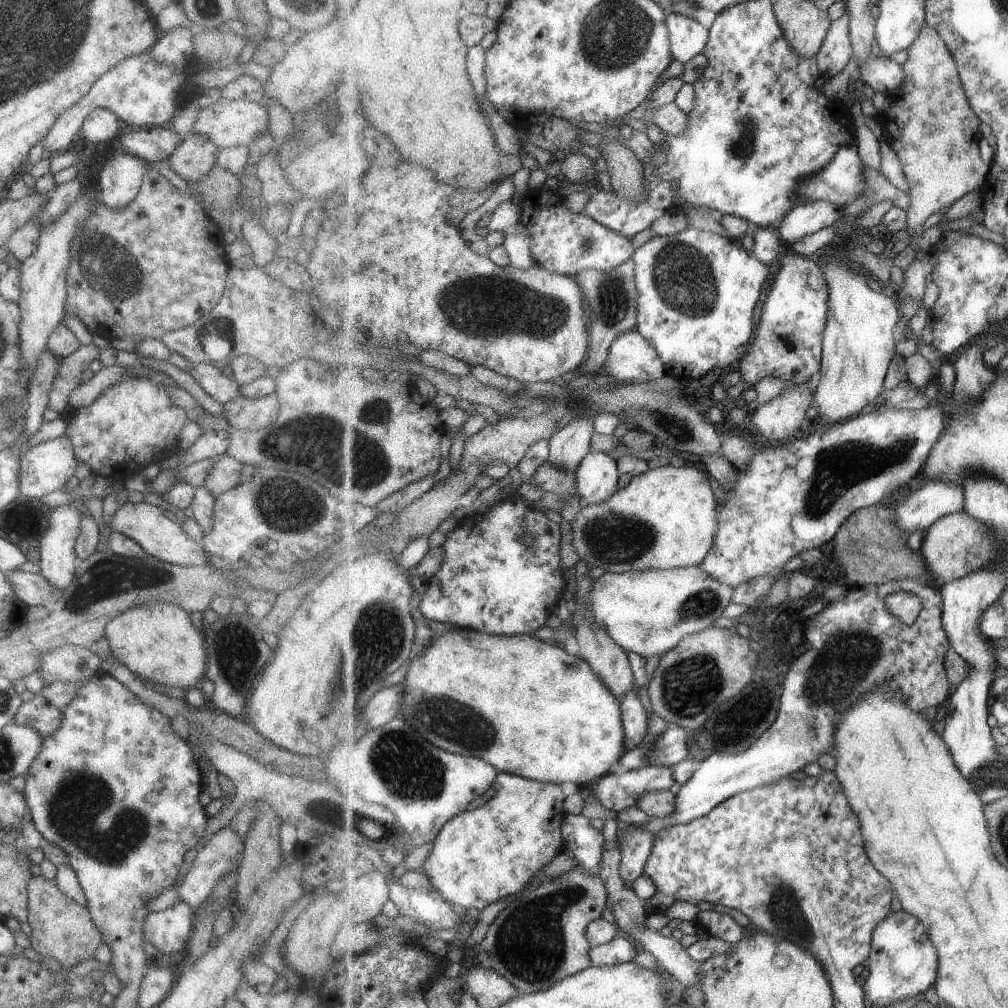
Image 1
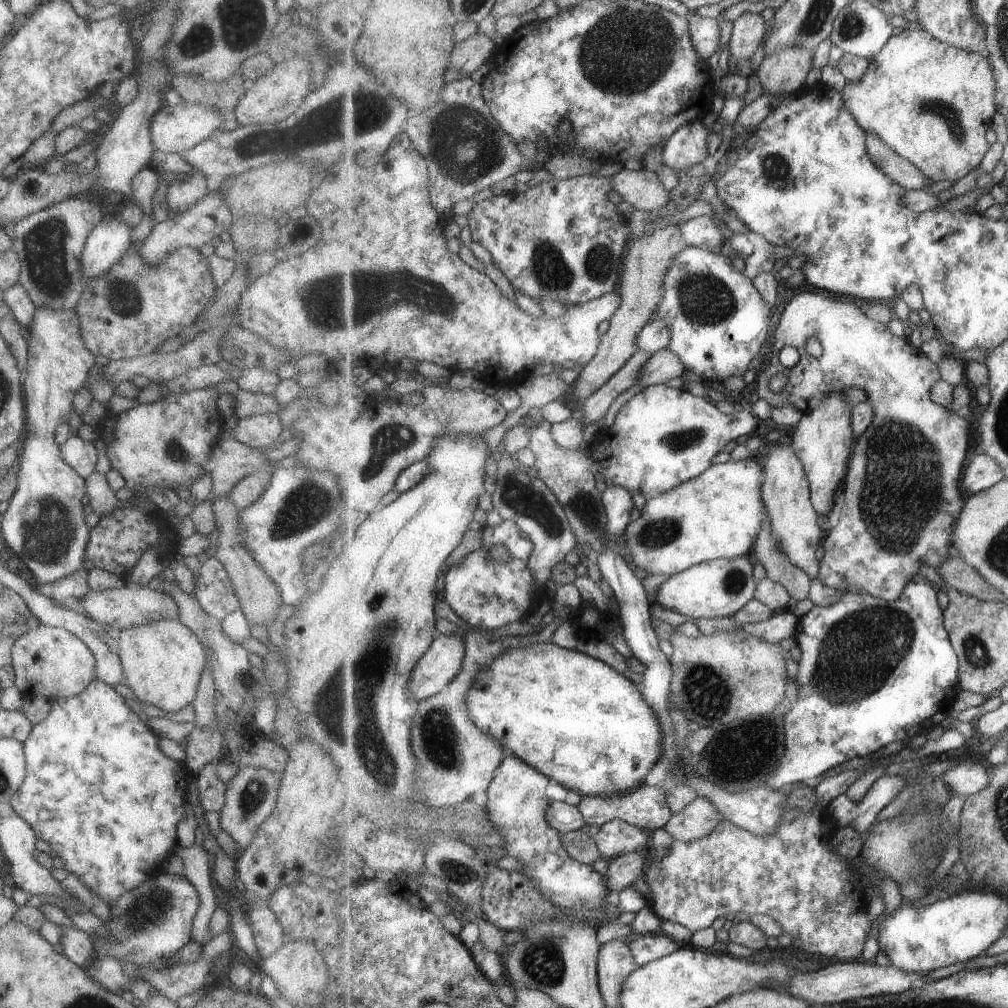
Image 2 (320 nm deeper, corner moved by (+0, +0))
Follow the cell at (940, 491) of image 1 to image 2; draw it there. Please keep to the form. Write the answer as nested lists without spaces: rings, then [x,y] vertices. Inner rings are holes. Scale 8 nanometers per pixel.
[[[976,452],[965,468],[961,488],[967,496],[977,494],[999,484],[1005,479],[1005,472],[989,454]]]

